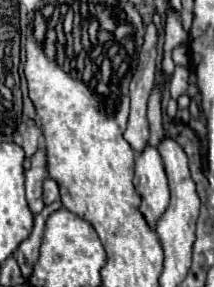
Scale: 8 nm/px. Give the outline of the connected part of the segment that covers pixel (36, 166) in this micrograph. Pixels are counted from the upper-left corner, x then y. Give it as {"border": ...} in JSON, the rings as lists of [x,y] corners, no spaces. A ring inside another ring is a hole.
{"border":[[[40,147],[32,159],[30,159],[30,169],[26,171],[26,199],[32,209],[32,213],[40,213],[44,203],[42,203],[42,183],[48,177],[48,163],[46,163],[46,149]]]}

